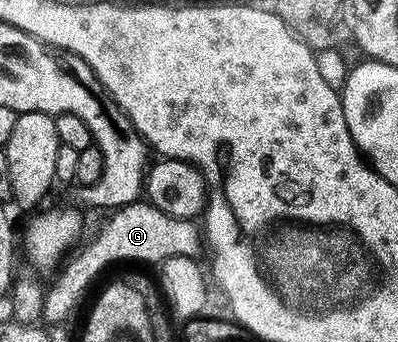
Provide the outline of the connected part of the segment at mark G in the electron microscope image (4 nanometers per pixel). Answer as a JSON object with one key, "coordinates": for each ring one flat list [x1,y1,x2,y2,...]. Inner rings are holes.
{"coordinates":[[147,200,120,206,106,218,109,219,64,259,63,265,56,271,57,279,48,283,43,300,43,319,46,323,67,321,77,301,84,296,85,289,116,262,160,264,168,258,193,258,196,250,203,246,203,230,194,219,167,216,167,212,159,212,159,208]]}

